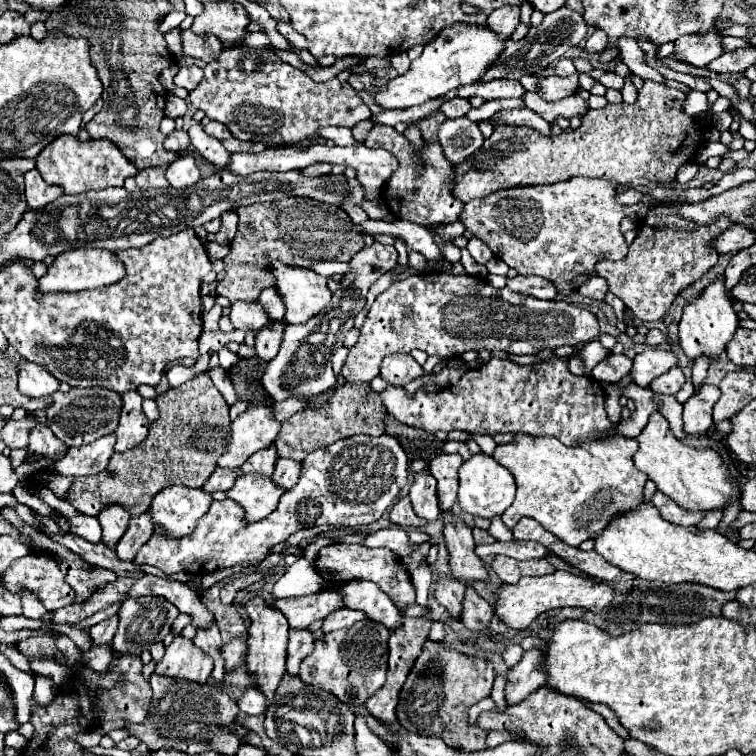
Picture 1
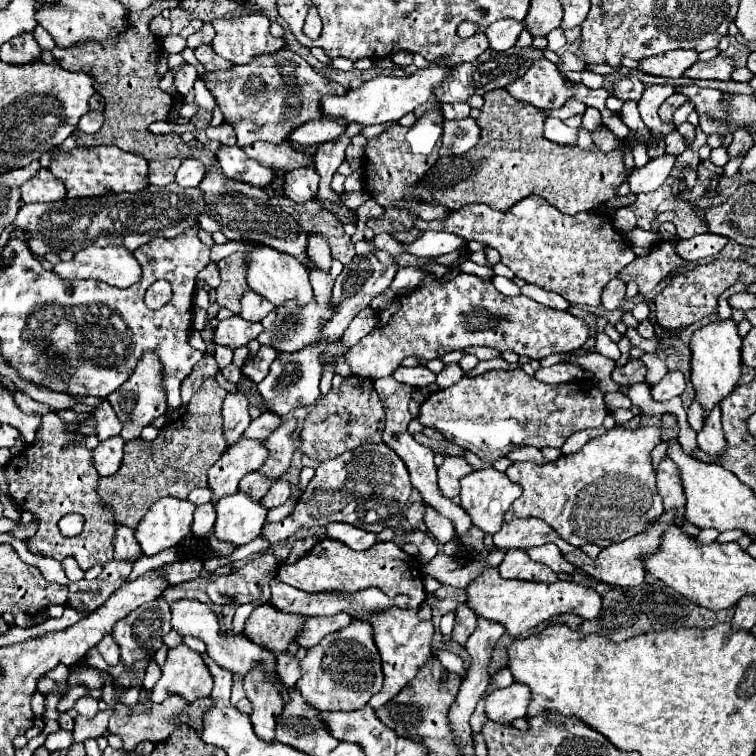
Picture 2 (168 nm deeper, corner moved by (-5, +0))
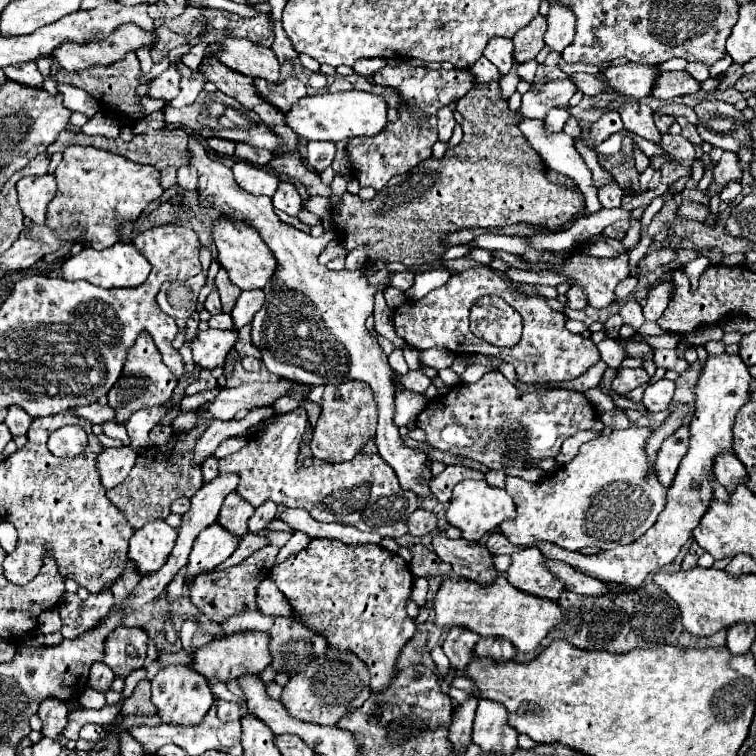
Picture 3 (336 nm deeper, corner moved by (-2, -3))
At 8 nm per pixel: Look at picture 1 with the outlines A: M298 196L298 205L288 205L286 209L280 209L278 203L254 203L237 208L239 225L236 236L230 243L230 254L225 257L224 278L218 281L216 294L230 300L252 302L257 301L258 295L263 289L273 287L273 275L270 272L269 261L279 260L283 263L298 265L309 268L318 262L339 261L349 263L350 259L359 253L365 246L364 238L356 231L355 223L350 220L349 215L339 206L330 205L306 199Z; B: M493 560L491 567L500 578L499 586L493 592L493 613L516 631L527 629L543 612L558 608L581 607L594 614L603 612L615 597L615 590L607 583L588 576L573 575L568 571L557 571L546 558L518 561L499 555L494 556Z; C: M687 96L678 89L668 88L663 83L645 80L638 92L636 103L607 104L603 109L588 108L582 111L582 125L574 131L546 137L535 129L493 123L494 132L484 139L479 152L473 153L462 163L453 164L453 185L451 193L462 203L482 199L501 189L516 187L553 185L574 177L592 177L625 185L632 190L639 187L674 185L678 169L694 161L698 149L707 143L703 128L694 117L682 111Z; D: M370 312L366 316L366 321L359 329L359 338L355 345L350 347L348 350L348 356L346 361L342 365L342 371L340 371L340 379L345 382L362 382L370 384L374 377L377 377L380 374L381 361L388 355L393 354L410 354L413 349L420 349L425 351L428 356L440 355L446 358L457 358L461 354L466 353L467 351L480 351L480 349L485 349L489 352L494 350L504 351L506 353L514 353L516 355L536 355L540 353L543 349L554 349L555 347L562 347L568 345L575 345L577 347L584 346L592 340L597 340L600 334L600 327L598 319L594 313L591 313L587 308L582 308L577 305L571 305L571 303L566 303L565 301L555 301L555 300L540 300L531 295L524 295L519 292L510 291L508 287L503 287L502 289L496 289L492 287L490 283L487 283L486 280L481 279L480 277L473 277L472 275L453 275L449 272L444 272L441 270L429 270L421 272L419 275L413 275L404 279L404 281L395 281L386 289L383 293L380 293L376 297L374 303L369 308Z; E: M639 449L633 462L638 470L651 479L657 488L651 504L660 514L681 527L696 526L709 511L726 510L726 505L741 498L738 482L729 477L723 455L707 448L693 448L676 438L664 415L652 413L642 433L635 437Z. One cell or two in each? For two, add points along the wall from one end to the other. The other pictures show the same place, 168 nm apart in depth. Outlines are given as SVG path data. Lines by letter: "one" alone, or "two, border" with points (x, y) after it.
A: one
B: two, border (554, 571), (539, 576), (524, 575), (515, 582), (499, 583)
C: one
D: one
E: two, border (657, 490), (667, 494), (683, 508), (700, 510), (704, 513)

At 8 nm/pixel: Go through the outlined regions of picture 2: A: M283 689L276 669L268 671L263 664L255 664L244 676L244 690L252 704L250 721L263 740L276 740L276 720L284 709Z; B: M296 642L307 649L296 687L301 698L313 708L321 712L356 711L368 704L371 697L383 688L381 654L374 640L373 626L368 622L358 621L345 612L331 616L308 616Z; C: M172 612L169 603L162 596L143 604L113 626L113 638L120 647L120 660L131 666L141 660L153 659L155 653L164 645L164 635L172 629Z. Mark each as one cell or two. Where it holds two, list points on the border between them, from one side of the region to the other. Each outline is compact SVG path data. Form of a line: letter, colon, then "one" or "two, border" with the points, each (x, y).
A: one
B: two, border (354, 620), (335, 632), (329, 632), (307, 650)
C: one

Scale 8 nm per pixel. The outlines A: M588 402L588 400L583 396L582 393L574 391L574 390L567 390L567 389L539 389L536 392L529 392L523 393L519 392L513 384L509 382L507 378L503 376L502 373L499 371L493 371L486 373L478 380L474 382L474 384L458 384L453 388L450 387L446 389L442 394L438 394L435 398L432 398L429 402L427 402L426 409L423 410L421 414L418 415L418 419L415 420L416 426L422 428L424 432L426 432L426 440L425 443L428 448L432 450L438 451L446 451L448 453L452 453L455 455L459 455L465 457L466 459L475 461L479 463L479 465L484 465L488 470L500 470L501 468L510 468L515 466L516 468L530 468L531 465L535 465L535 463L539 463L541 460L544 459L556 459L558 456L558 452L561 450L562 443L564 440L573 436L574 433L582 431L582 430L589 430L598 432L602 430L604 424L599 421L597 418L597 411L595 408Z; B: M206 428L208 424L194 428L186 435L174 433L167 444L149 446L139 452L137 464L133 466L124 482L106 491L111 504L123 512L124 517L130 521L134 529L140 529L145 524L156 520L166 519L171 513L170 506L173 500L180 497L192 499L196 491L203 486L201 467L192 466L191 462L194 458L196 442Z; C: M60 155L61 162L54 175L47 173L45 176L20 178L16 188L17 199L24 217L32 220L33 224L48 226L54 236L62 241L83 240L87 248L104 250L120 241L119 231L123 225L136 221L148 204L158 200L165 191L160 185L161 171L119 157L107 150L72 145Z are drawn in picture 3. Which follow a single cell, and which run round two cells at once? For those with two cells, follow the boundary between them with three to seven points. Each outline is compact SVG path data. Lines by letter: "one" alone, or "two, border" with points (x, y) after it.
A: one
B: one
C: two, border (54, 175), (56, 188), (54, 195), (46, 206), (45, 224)

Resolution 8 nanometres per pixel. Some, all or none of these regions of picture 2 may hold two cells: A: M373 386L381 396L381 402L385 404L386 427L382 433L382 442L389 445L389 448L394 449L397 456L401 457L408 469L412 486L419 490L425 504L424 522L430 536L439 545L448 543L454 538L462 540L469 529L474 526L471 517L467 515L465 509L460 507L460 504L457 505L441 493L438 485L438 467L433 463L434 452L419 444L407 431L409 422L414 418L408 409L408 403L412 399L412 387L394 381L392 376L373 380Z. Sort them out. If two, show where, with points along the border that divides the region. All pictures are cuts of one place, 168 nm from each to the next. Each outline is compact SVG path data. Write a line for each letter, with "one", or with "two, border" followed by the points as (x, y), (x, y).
A: two, border (425, 504), (430, 504), (450, 521), (456, 537)

